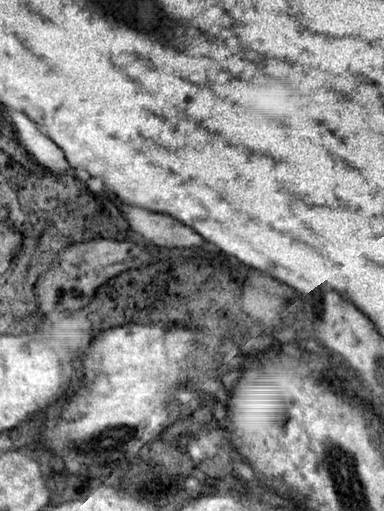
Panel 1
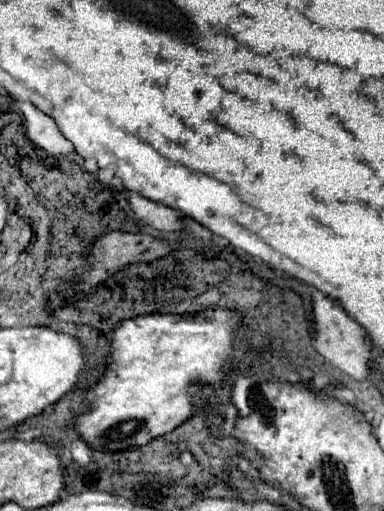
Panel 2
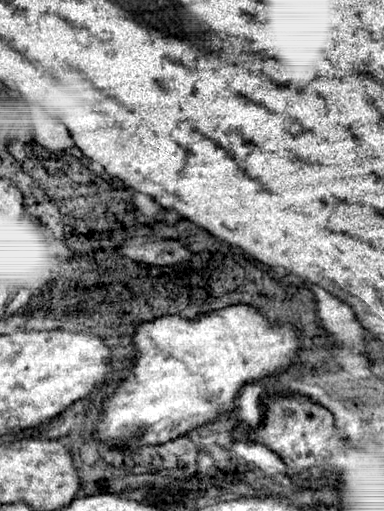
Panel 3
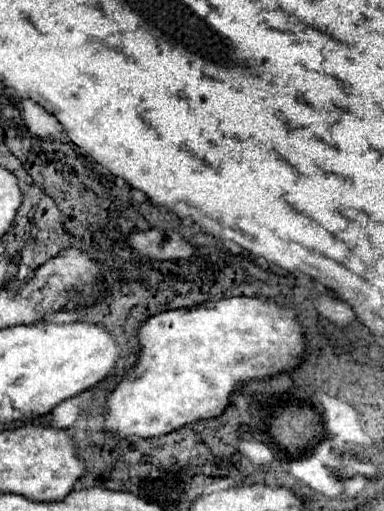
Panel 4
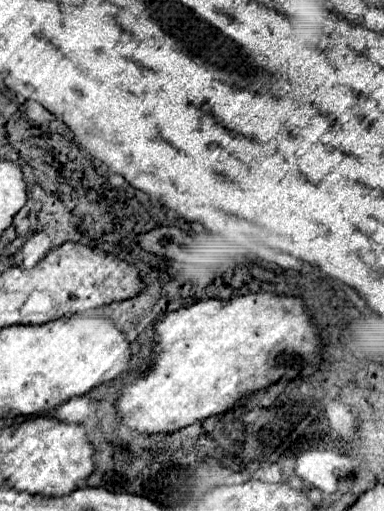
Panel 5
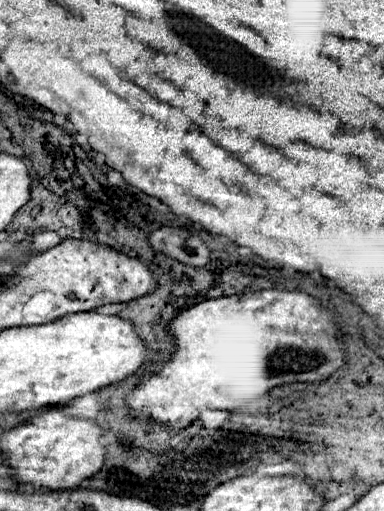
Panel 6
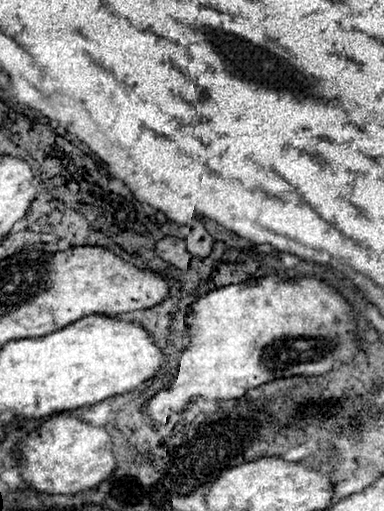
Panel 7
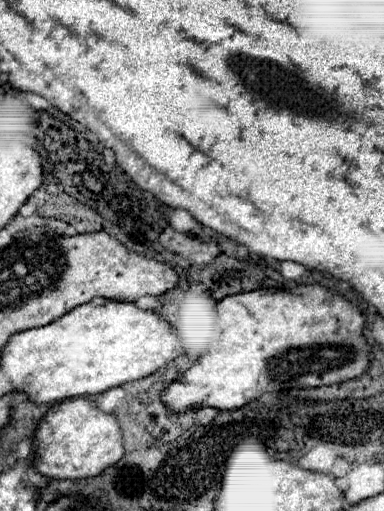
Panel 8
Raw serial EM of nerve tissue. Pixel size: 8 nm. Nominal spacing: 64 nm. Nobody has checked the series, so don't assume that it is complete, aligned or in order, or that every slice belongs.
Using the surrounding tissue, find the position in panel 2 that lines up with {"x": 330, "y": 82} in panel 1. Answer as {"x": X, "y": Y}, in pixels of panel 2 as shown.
{"x": 339, "y": 75}

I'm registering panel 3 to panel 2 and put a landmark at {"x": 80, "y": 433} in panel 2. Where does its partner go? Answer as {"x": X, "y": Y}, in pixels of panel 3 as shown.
{"x": 88, "y": 438}

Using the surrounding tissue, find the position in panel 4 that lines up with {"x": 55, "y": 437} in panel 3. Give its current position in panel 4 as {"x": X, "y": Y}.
{"x": 47, "y": 432}

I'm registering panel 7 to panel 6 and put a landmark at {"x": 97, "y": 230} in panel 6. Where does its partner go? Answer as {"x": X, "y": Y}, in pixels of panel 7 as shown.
{"x": 98, "y": 241}

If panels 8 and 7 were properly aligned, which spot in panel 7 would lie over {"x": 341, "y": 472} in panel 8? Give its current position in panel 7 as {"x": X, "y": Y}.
{"x": 340, "y": 461}

